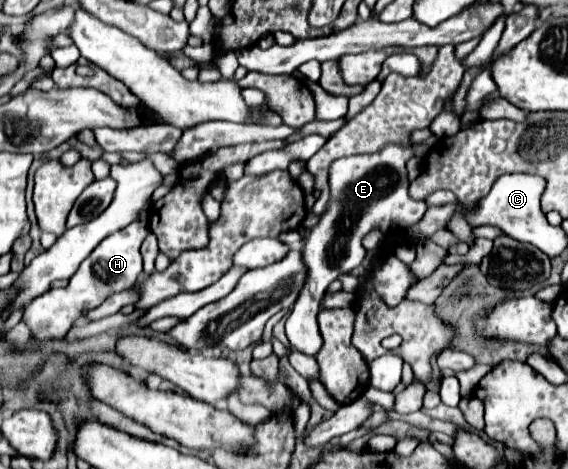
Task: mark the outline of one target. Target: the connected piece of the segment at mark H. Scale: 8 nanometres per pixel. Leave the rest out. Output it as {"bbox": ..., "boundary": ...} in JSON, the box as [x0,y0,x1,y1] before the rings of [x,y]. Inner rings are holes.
{"bbox":[23,221,149,339],"boundary":[[[147,221],[131,223],[129,227],[109,235],[107,239],[103,239],[101,247],[95,247],[95,251],[81,263],[81,267],[69,279],[69,285],[65,289],[49,289],[45,295],[33,299],[23,315],[23,321],[31,329],[31,335],[37,339],[63,337],[77,319],[81,319],[87,311],[99,307],[109,295],[133,287],[143,271],[139,247],[147,235],[149,235]]]}

